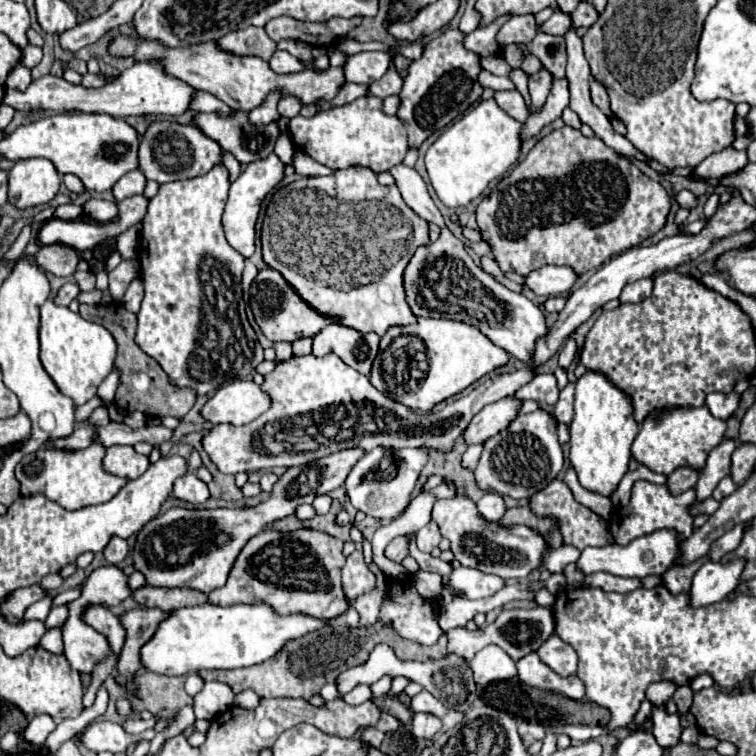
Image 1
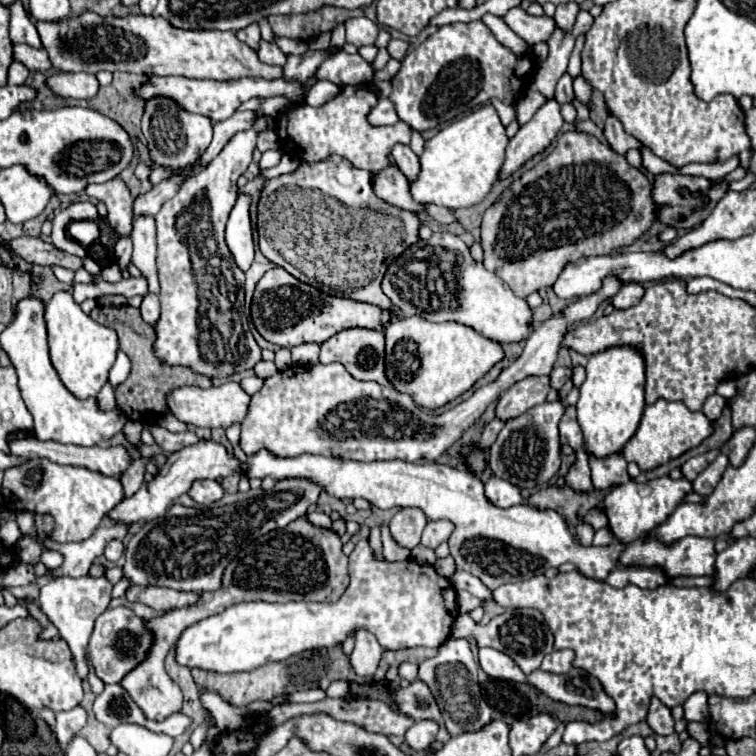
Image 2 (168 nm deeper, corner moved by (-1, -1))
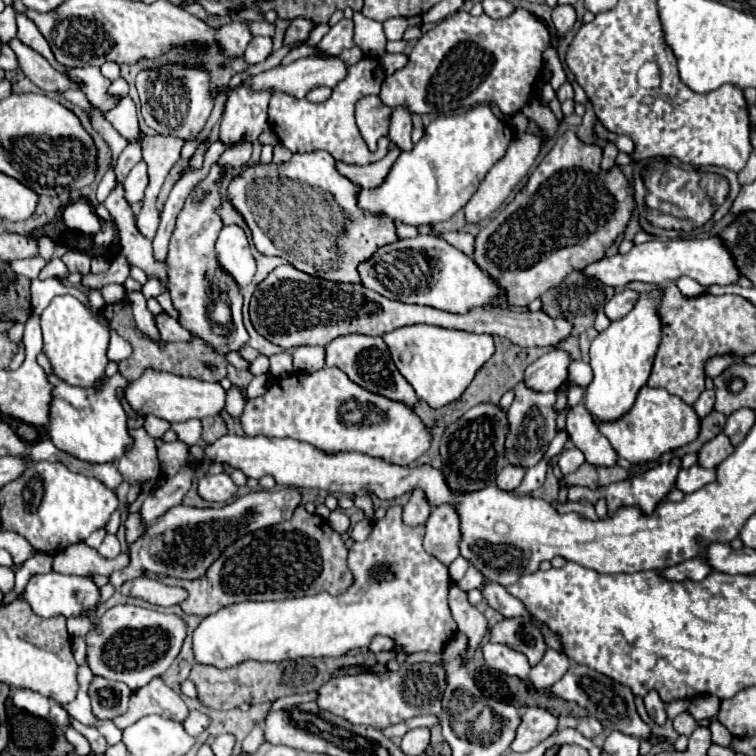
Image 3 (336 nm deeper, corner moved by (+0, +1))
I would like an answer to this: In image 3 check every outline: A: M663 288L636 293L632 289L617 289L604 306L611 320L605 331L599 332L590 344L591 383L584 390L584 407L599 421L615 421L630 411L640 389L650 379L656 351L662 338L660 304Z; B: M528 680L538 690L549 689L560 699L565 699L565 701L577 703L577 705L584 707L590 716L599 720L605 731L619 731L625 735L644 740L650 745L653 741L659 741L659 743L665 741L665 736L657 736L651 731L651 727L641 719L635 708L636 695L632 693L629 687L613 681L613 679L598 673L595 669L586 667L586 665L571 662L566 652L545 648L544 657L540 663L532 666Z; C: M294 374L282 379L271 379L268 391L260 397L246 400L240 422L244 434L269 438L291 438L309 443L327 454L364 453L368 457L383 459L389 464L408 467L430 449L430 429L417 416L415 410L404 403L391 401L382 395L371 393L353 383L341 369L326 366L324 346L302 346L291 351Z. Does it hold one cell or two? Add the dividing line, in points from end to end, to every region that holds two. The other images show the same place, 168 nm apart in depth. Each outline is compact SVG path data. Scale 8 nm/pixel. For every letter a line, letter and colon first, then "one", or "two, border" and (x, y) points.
A: two, border (638, 294), (632, 307), (623, 316), (611, 322)
B: two, border (571, 662), (560, 679), (549, 689)
C: two, border (325, 366), (313, 372), (294, 372)

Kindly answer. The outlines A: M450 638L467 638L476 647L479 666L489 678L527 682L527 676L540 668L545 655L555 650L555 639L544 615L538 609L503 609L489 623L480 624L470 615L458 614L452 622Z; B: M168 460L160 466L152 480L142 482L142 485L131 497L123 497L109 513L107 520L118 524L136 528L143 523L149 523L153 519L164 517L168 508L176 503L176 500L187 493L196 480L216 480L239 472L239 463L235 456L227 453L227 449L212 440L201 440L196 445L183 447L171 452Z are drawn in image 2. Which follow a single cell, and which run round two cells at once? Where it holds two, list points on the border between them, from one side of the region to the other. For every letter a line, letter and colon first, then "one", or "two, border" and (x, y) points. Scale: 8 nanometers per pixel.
A: two, border (476, 649), (481, 646), (491, 646), (504, 652), (527, 675)
B: one

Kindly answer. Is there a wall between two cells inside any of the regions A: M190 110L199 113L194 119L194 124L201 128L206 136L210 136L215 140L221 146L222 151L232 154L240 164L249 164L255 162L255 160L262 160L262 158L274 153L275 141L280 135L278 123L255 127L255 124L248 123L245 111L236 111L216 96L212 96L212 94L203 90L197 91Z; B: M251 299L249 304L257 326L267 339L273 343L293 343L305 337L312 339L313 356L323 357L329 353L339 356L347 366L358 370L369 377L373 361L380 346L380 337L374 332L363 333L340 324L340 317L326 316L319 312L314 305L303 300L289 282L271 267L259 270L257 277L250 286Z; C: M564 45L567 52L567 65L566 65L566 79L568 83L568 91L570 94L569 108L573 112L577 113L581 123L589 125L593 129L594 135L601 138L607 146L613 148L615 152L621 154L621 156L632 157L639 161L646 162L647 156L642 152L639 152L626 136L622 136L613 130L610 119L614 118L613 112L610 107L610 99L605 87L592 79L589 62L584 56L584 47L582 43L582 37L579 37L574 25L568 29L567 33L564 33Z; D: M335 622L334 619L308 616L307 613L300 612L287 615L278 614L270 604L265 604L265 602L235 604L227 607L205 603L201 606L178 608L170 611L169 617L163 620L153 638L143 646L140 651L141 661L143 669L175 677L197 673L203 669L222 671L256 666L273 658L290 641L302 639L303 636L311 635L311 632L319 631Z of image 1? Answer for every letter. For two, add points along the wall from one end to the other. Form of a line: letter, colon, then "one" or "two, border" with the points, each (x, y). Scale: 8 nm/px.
A: two, border (236, 111), (233, 115), (229, 116), (214, 112), (199, 113)
B: two, border (339, 323), (330, 323), (312, 339)
C: two, border (591, 78), (589, 85), (590, 99), (609, 119)
D: one

